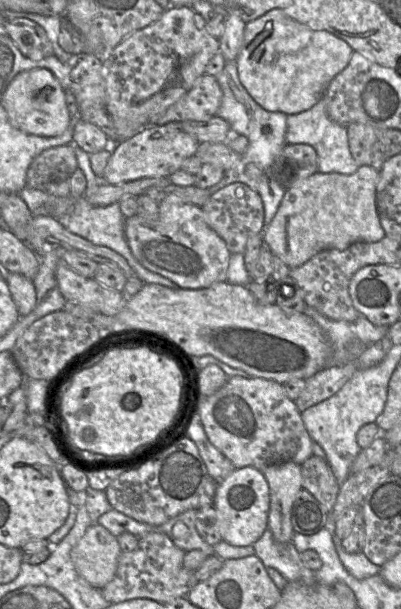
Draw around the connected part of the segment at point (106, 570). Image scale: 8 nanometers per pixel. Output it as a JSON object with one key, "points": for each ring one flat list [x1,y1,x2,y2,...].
{"points":[[93,523,72,549,71,559,83,579,102,589,114,578,121,553,118,537]]}

